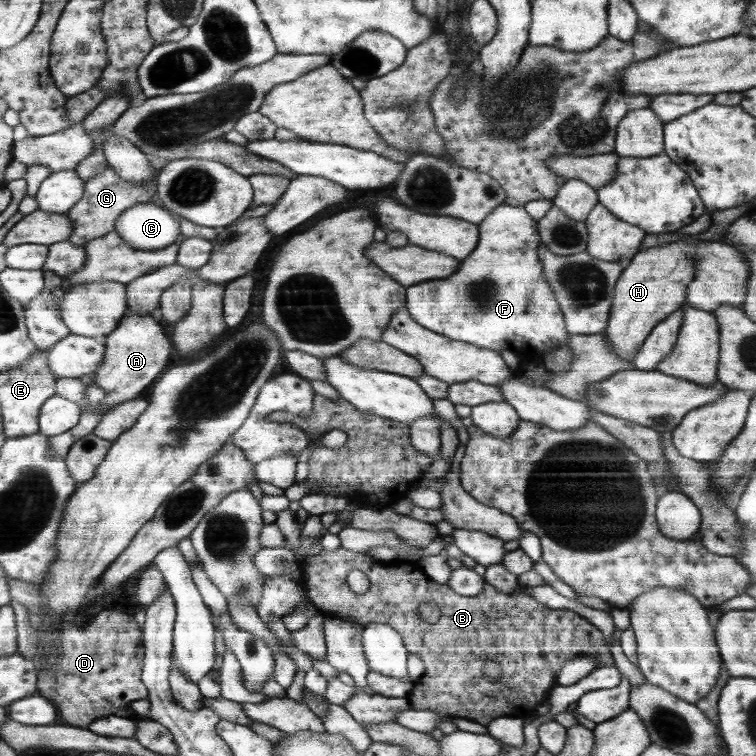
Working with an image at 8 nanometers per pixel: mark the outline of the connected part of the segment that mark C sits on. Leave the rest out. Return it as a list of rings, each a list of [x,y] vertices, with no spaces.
[[[159,201],[138,204],[122,214],[115,228],[134,248],[154,251],[172,246],[183,235],[180,220]]]

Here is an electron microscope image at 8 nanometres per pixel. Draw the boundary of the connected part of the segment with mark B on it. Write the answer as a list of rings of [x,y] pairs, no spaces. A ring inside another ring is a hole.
[[[344,547],[334,552],[320,549],[318,556],[302,560],[301,566],[302,587],[322,616],[350,620],[362,628],[372,622],[388,624],[402,635],[406,651],[422,659],[424,674],[414,681],[414,688],[409,695],[414,710],[431,710],[436,714],[468,718],[486,727],[493,720],[504,716],[526,720],[534,716],[536,706],[546,700],[546,694],[552,690],[552,686],[558,686],[557,674],[567,660],[586,656],[594,659],[597,667],[614,665],[609,645],[594,624],[573,610],[548,608],[547,604],[524,593],[509,595],[486,584],[476,596],[461,595],[446,583],[430,580],[418,564],[382,563],[372,559],[368,552],[356,552]],[[351,570],[360,570],[368,576],[370,586],[366,593],[357,594],[348,587],[346,576]],[[422,602],[434,602],[439,606],[441,616],[434,624],[420,619],[417,608]],[[487,660],[498,660],[502,676],[500,682],[488,682],[484,678]]]

